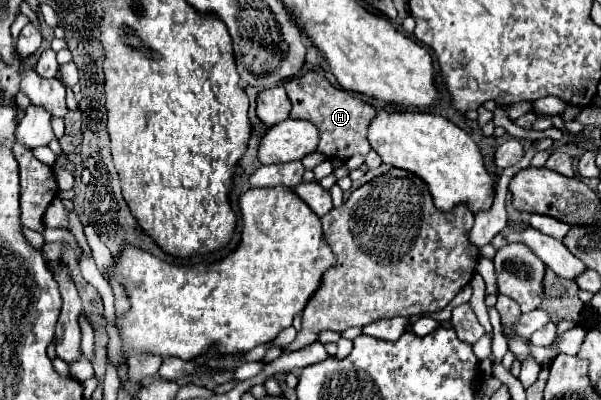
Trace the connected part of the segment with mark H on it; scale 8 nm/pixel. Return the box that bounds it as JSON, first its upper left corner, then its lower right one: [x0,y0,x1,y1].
[285,72,377,158]

